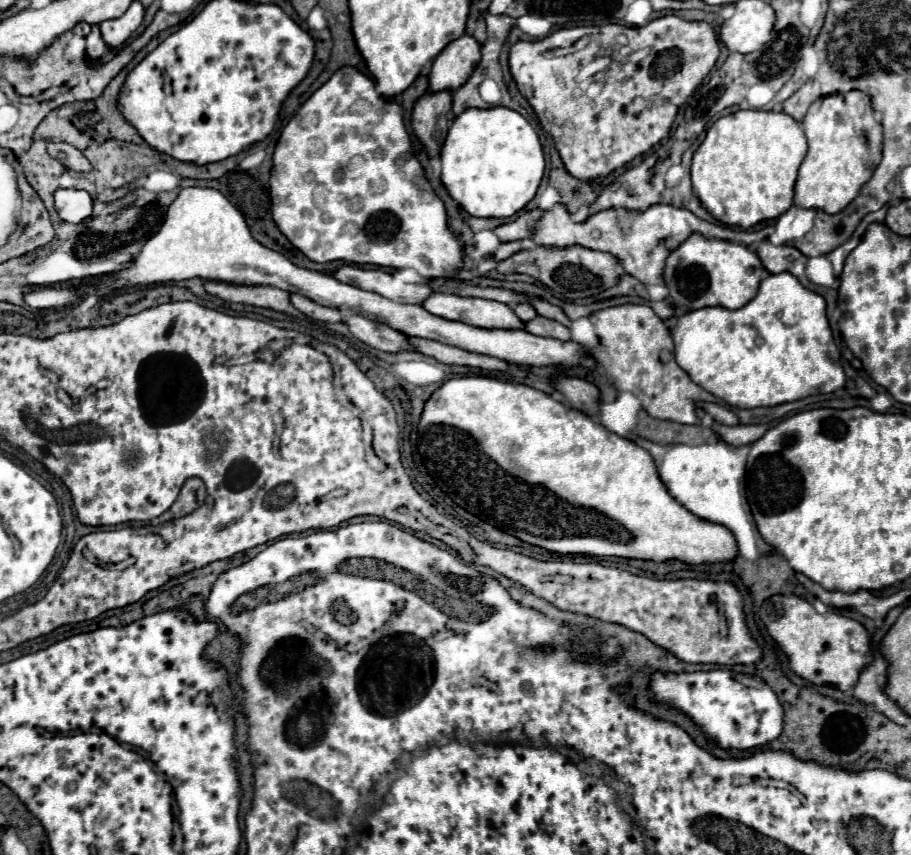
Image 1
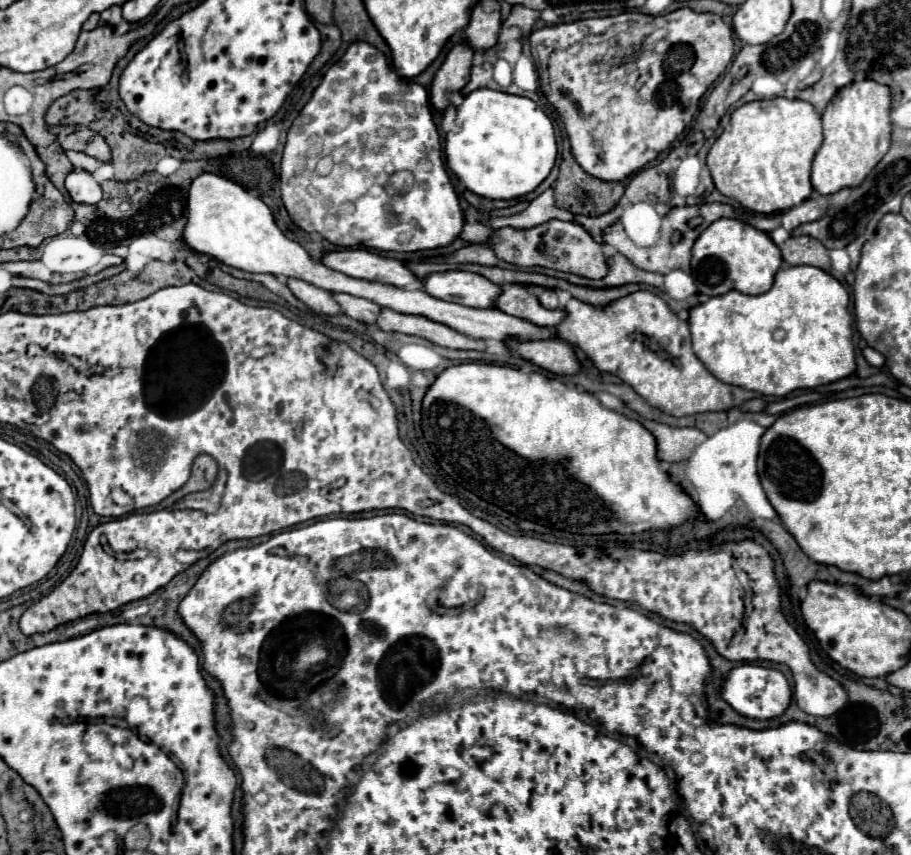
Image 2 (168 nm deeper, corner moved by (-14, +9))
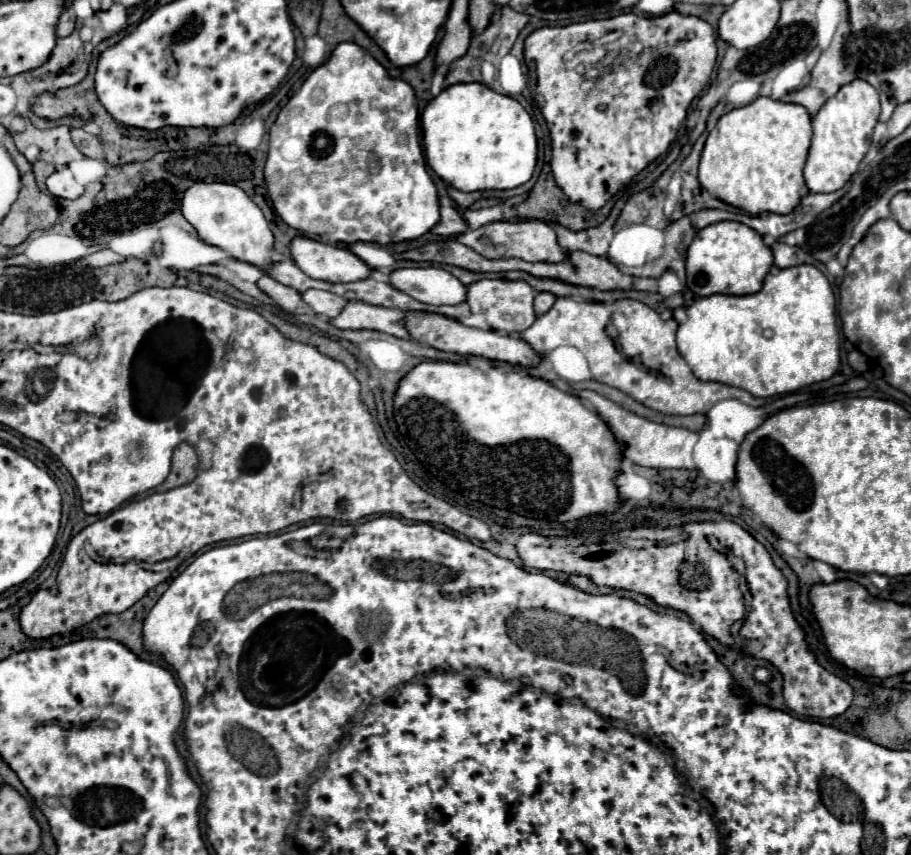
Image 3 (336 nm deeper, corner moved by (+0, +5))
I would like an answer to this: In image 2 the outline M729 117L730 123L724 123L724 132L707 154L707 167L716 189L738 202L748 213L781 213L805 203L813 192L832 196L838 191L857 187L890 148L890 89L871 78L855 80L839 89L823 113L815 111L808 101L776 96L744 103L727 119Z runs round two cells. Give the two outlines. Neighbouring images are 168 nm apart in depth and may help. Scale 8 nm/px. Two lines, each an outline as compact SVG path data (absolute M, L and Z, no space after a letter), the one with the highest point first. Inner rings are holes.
M863 78L839 89L821 113L823 142L811 168L813 192L832 196L861 185L890 148L890 119L890 89L886 85Z
M774 97L744 103L731 112L728 125L724 123L723 133L716 139L707 154L707 167L710 170L714 186L722 195L732 198L748 213L773 214L785 212L805 203L813 193L811 168L816 152L823 142L821 113L808 101Z

